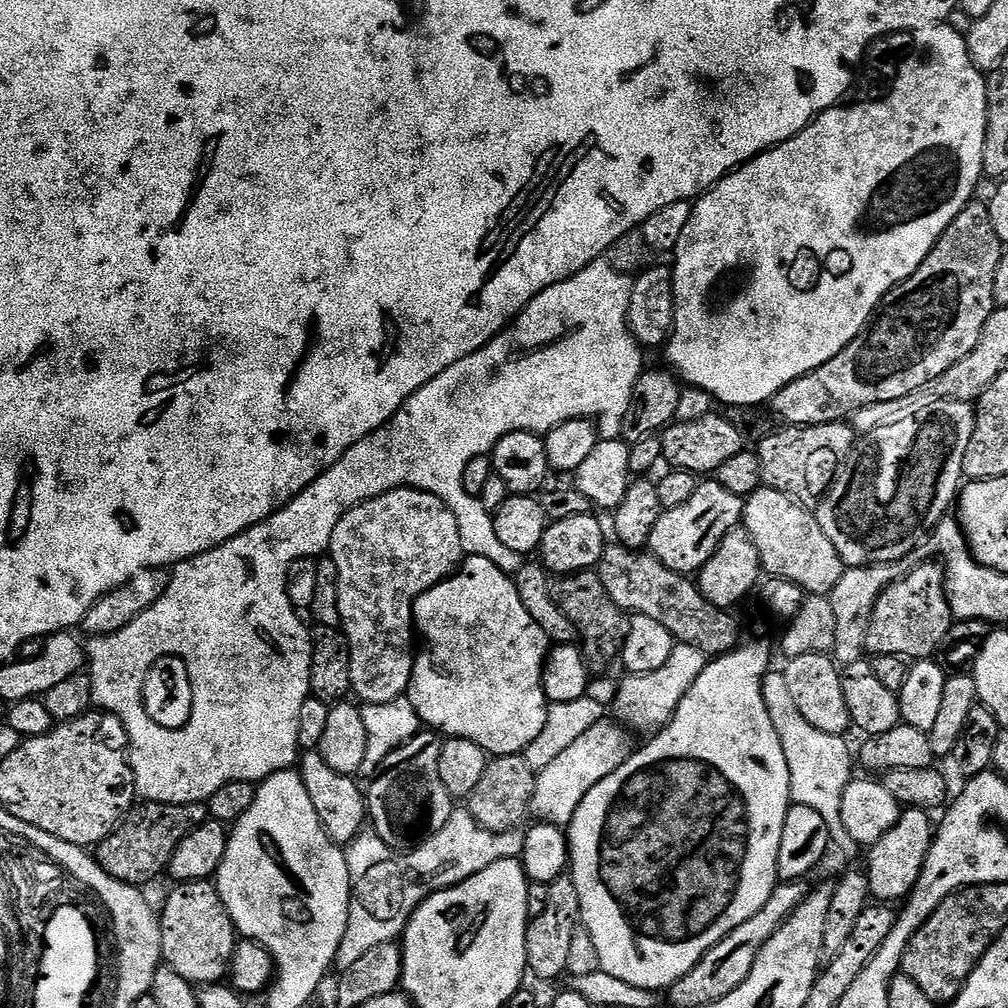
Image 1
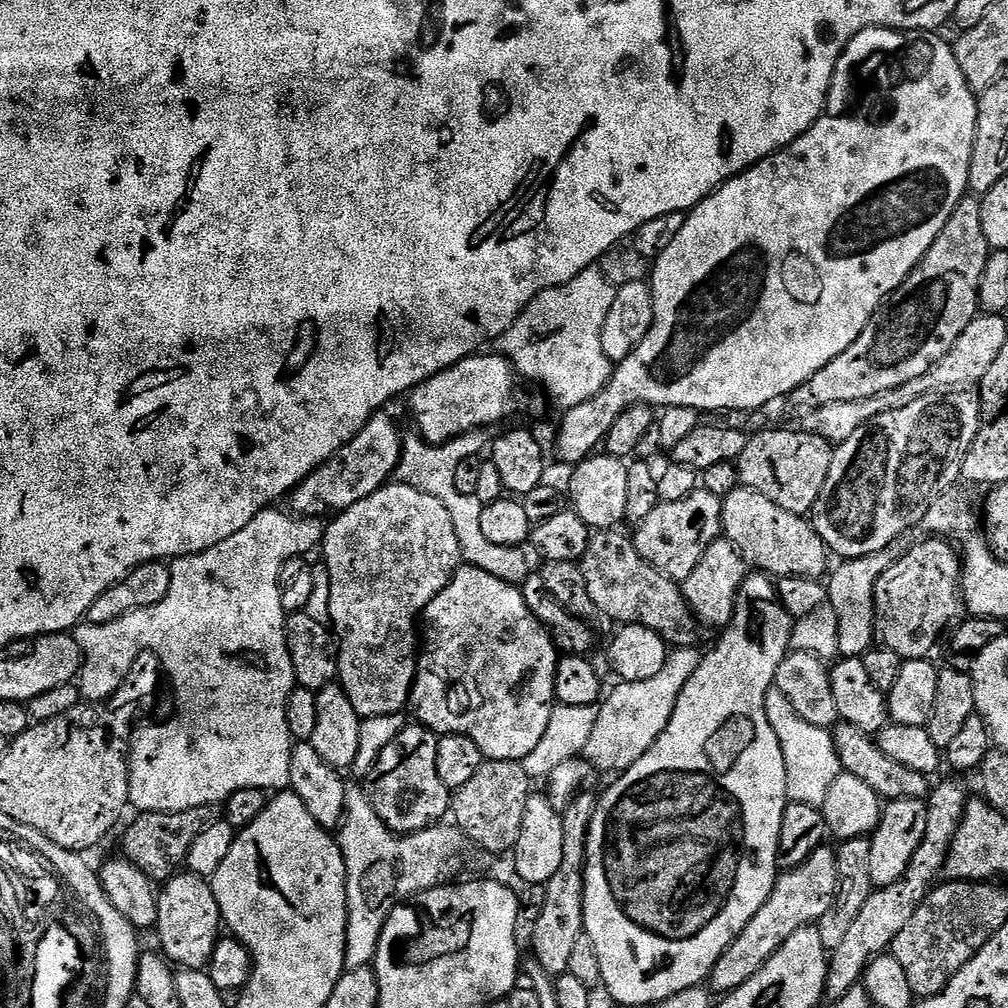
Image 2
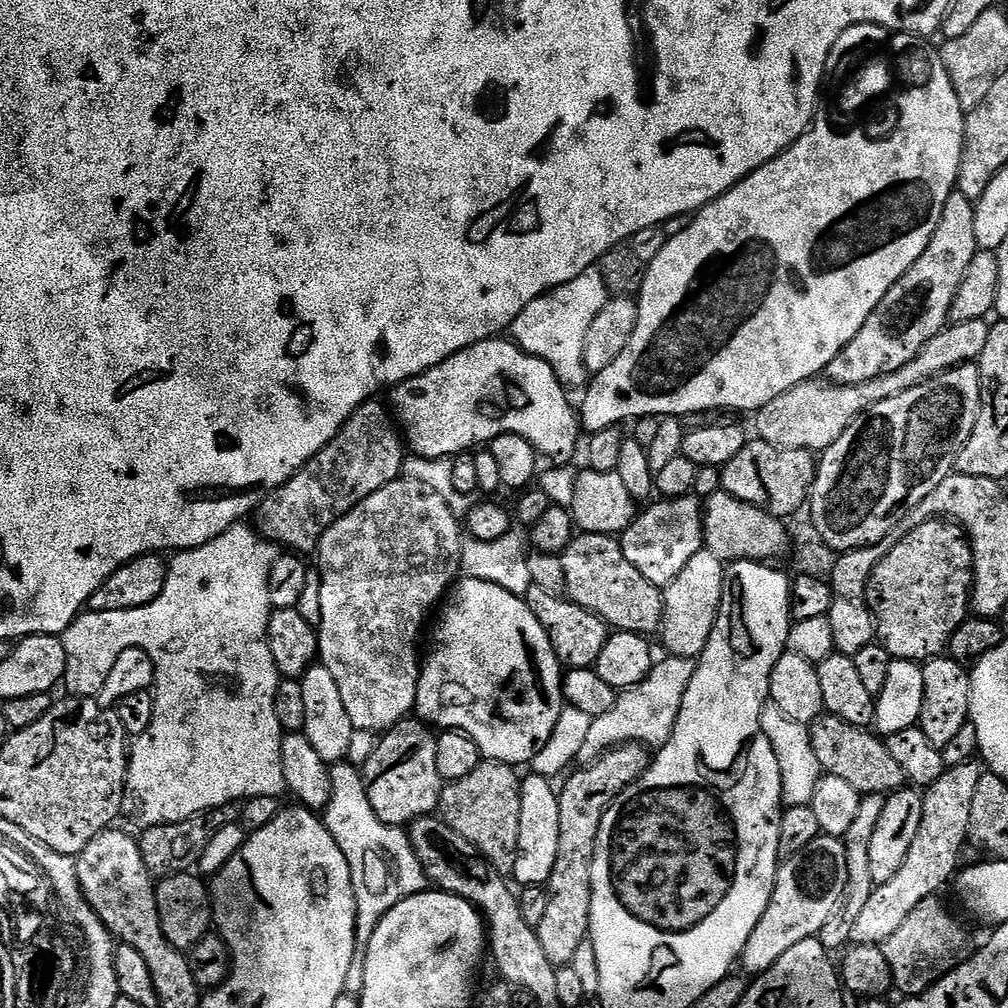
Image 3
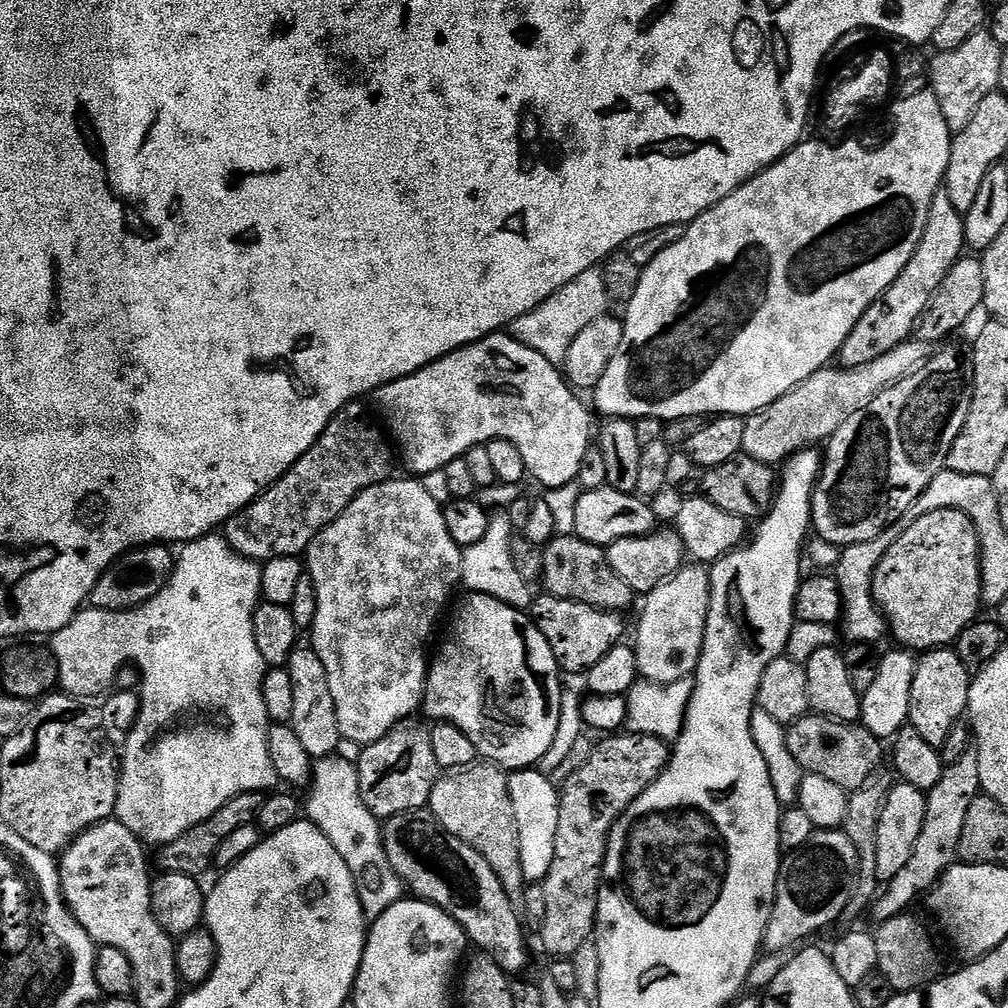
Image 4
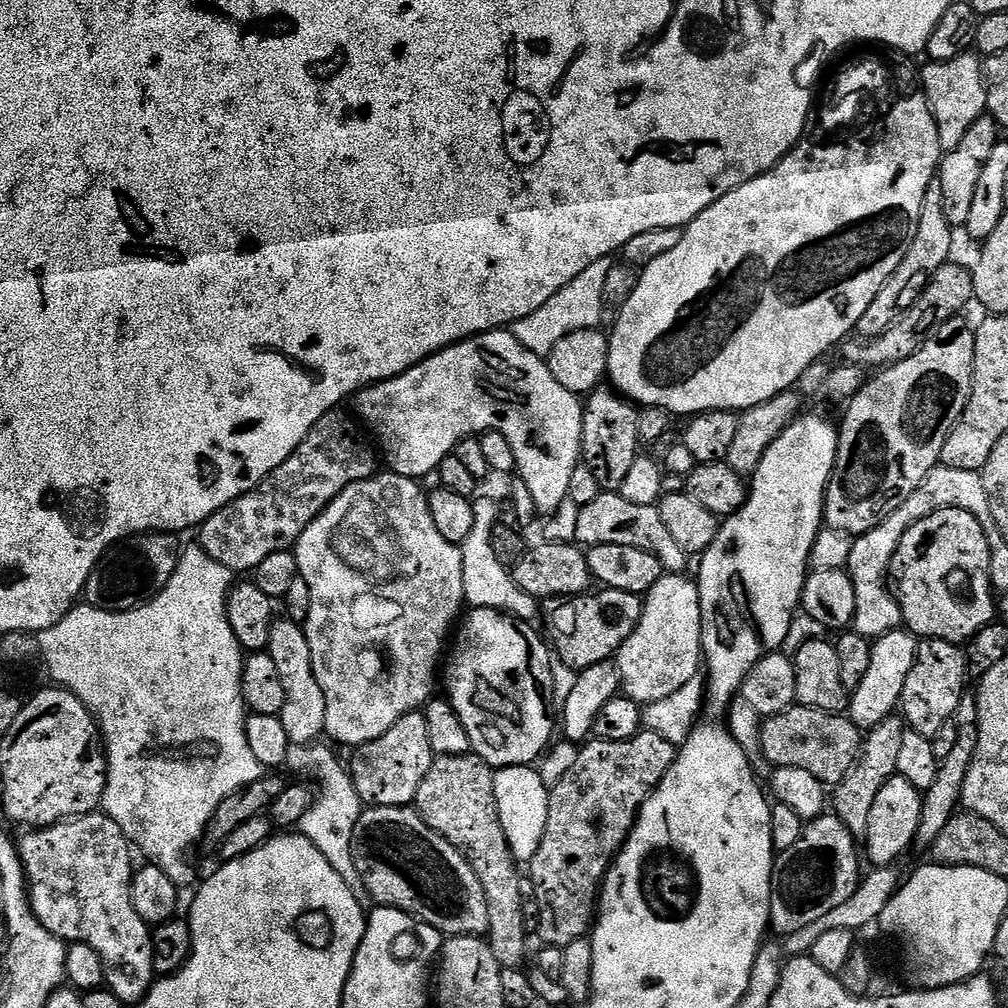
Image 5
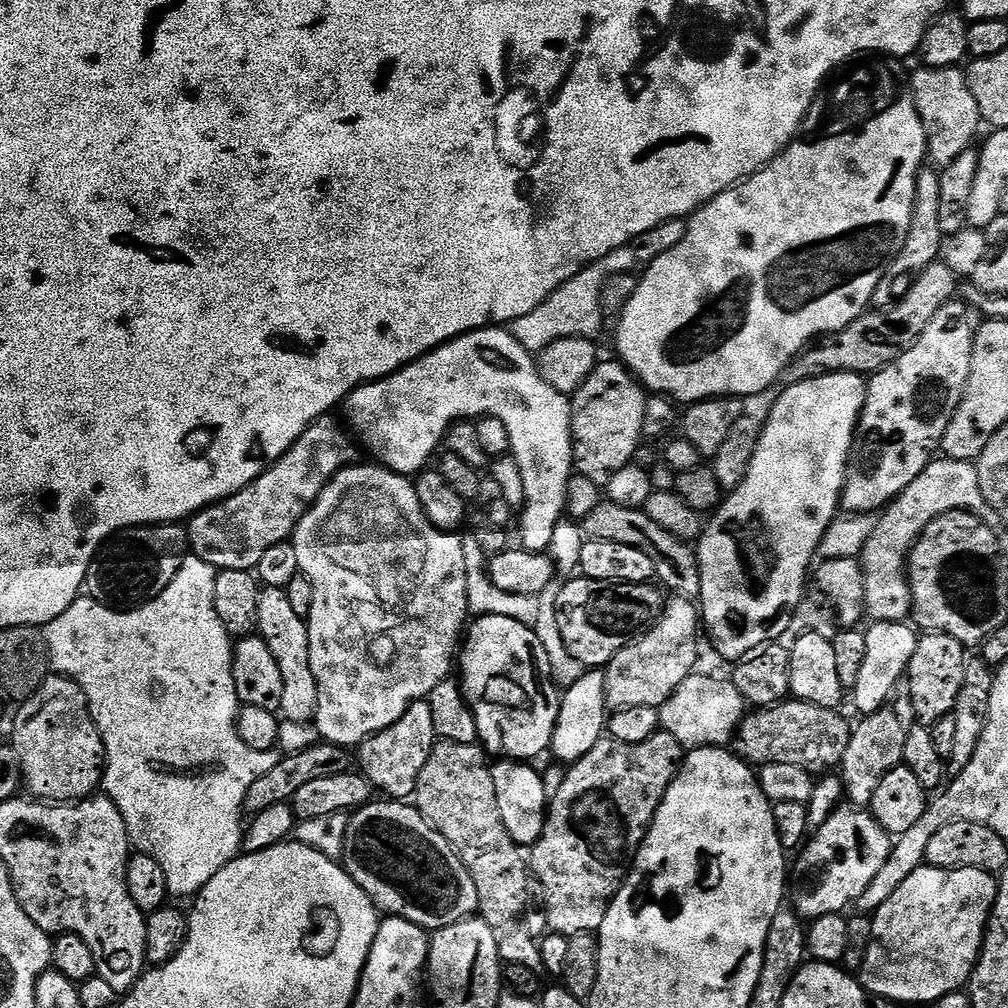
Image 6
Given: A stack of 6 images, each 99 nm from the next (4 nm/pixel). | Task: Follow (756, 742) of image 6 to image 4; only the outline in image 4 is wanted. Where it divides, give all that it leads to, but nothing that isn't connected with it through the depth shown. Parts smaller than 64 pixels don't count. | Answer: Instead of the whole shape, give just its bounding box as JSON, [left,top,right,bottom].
[786,714,886,794]

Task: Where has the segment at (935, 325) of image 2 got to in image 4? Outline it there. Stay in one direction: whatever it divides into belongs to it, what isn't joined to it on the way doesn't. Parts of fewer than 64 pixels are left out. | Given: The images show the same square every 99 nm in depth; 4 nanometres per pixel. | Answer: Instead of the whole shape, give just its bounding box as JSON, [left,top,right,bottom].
[839,195,965,368]

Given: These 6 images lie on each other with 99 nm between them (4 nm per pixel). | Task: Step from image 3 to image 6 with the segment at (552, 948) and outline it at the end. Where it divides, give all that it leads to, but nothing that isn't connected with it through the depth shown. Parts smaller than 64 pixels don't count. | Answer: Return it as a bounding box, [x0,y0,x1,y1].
[530,730,686,938]

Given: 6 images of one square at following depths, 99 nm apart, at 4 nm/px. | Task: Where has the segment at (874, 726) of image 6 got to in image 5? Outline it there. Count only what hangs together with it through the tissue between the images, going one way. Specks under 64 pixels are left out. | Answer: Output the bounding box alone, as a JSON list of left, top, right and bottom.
[834,714,906,826]

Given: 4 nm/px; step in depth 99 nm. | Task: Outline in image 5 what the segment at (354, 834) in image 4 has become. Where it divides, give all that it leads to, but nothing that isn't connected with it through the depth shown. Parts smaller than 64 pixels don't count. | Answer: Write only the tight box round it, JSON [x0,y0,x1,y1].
[290,742,362,854]

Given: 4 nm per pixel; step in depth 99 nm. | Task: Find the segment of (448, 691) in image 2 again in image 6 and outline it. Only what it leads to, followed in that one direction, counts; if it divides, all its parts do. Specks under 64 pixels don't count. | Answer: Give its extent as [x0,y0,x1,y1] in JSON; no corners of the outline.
[458,616,561,762]

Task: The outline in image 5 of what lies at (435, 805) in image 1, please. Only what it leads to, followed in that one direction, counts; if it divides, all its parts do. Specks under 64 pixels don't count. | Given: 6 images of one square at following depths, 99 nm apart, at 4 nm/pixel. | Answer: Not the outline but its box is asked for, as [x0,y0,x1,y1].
[350,711,434,808]

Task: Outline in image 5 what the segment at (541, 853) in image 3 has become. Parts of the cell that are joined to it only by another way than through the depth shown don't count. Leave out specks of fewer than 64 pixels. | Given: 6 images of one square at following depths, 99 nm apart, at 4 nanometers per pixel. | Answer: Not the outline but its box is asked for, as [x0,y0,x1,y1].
[494,764,552,861]

